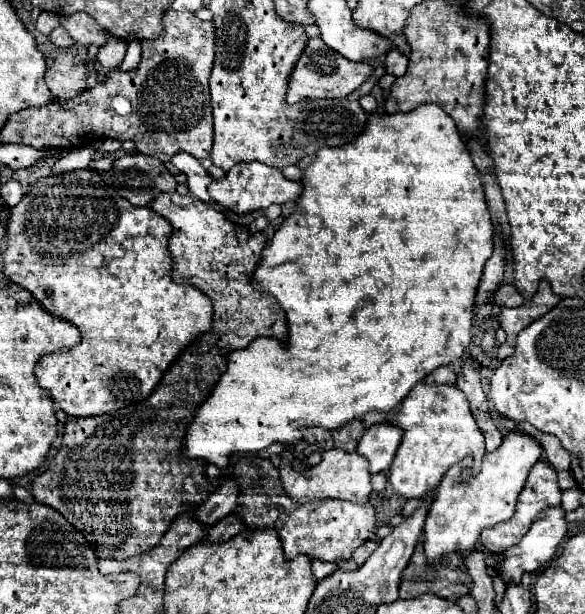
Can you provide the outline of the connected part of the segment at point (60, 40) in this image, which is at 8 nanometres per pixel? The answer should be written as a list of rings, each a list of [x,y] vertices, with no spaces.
[[[57,26],[53,32],[51,32],[51,40],[55,46],[59,48],[67,48],[67,46],[73,46],[73,38],[69,36],[69,32],[65,30],[65,26]]]

